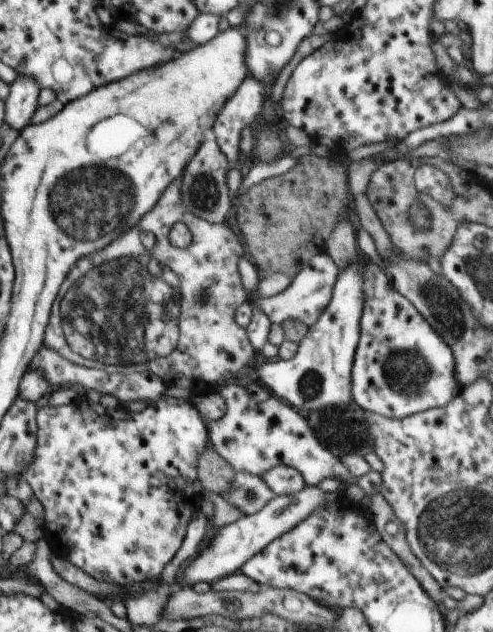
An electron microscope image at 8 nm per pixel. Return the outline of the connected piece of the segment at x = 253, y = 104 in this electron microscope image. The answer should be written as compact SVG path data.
M250 73L233 93L228 104L217 113L216 123L212 127L215 140L220 144L222 153L230 160L231 167L238 167L239 135L244 126L253 125L258 119L265 89L254 81Z

